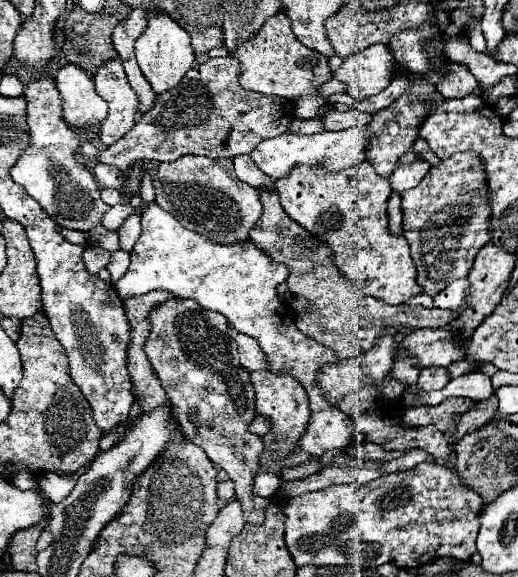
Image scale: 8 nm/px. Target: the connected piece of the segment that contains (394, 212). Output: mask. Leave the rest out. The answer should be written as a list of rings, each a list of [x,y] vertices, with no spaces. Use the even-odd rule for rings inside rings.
[[[393,192],[389,198],[389,229],[391,229],[395,235],[401,235],[401,221],[403,221],[401,195]]]

